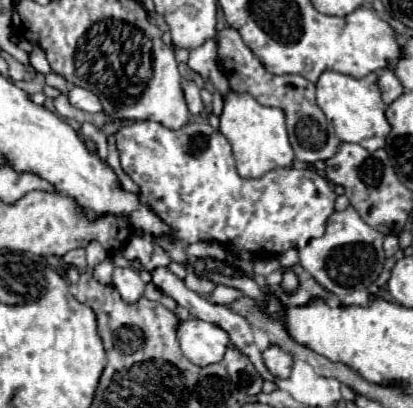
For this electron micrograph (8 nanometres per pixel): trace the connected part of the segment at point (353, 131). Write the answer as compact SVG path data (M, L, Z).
M323 72L317 80L317 104L325 112L327 120L333 122L335 134L343 142L361 144L369 152L385 146L385 138L391 132L391 126L385 118L385 104L377 88L377 74L369 74L357 80L341 72Z

